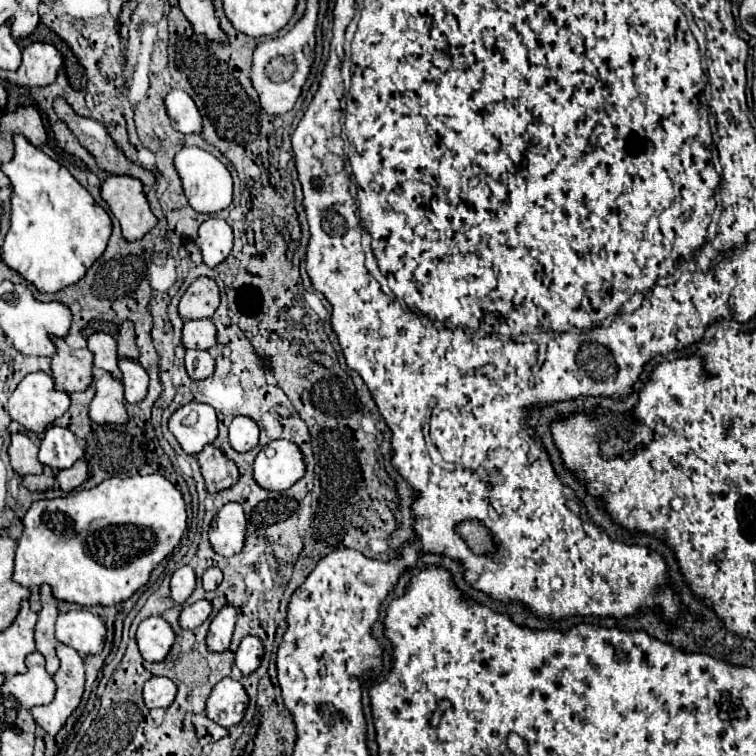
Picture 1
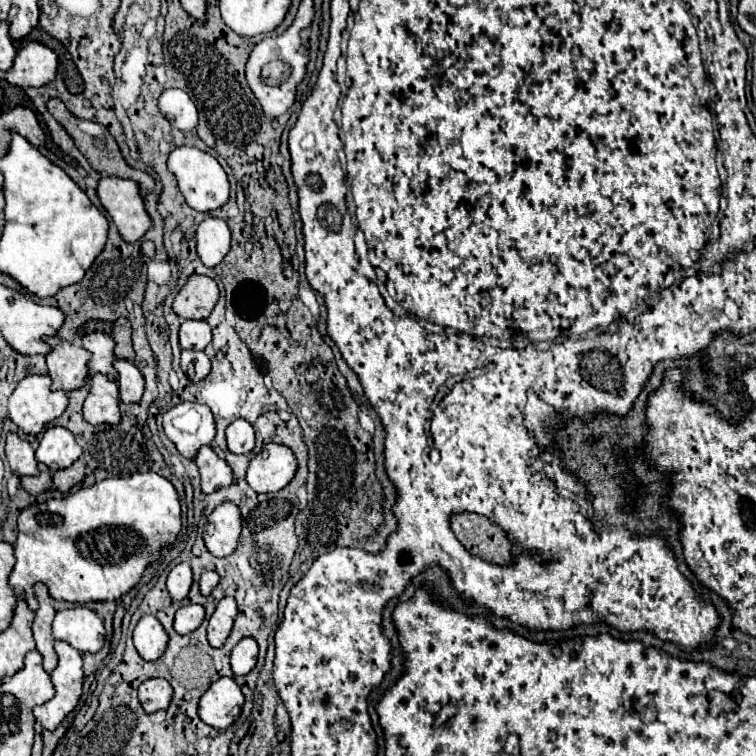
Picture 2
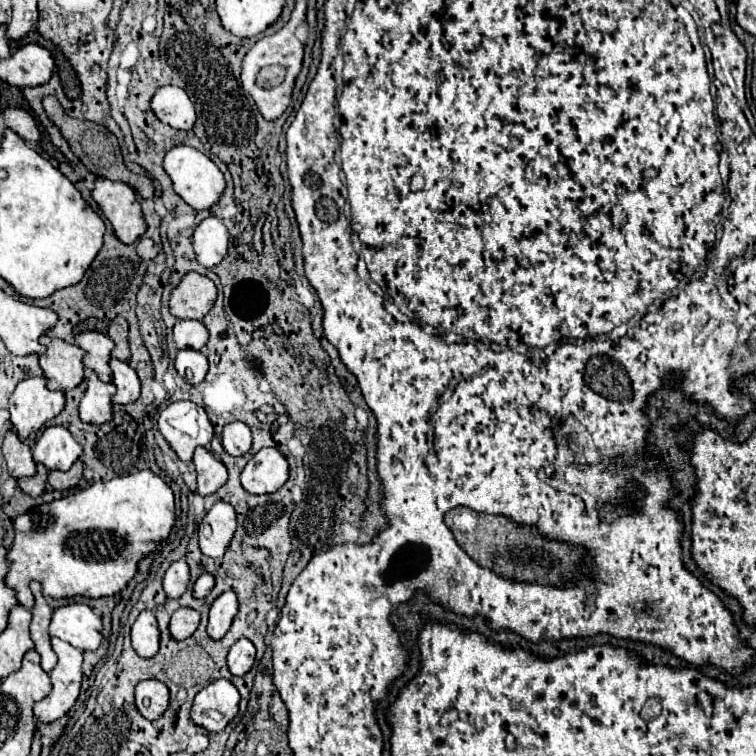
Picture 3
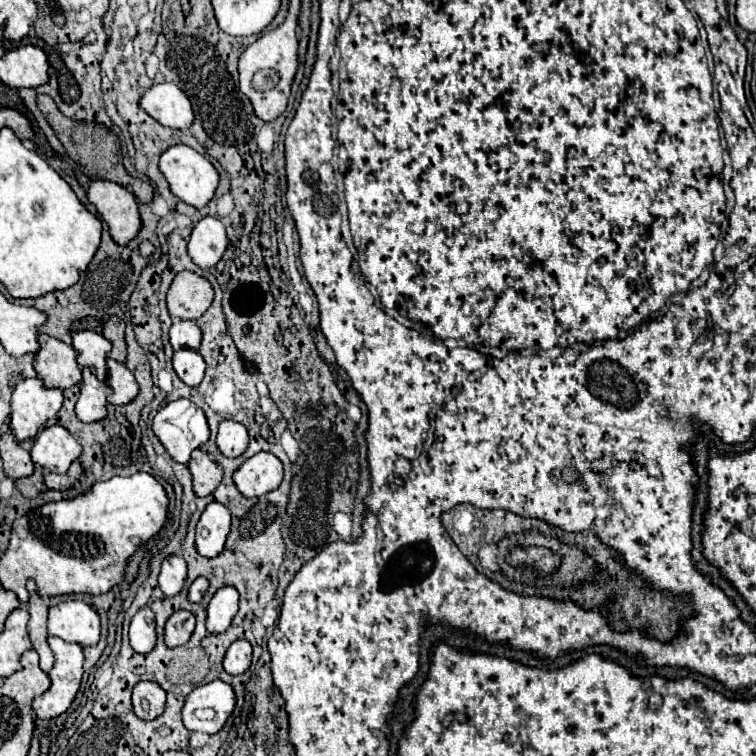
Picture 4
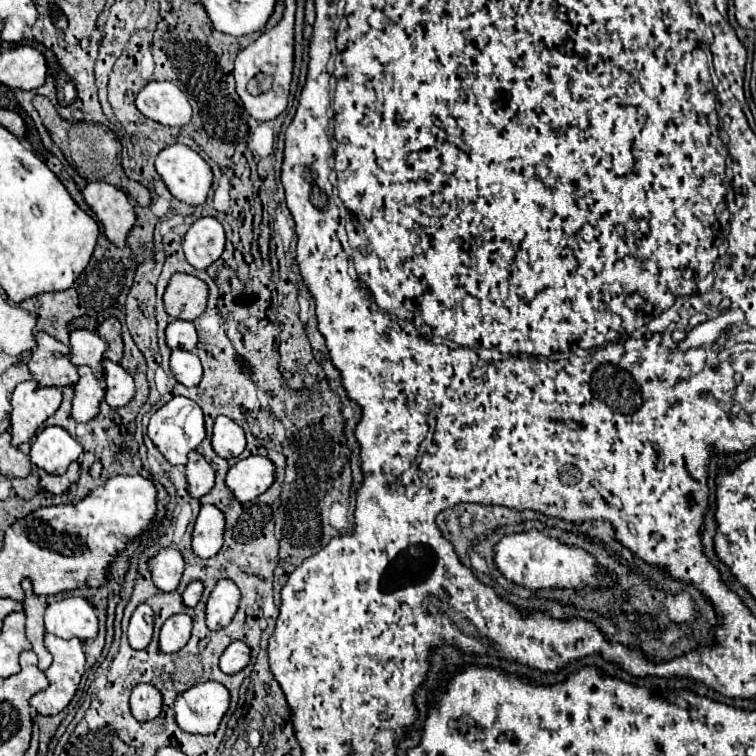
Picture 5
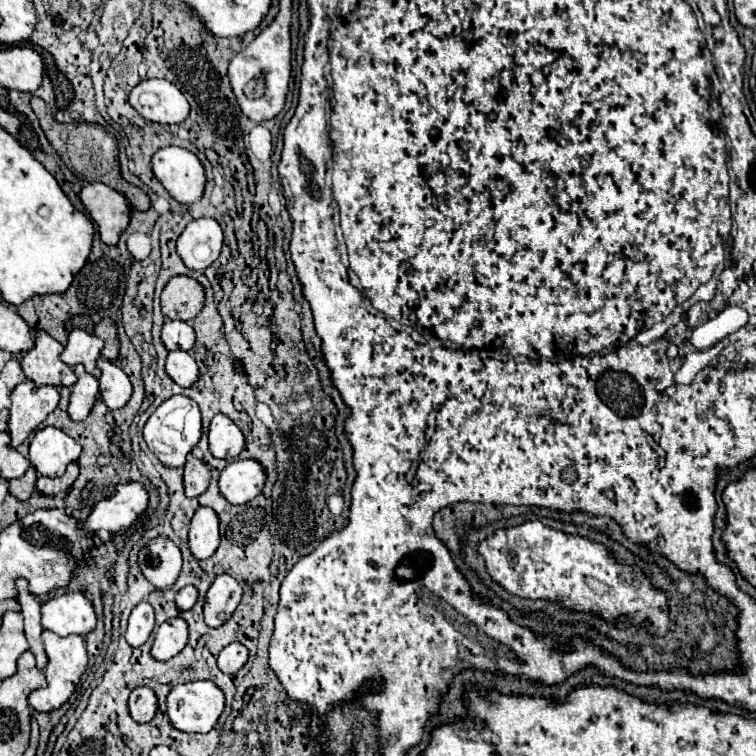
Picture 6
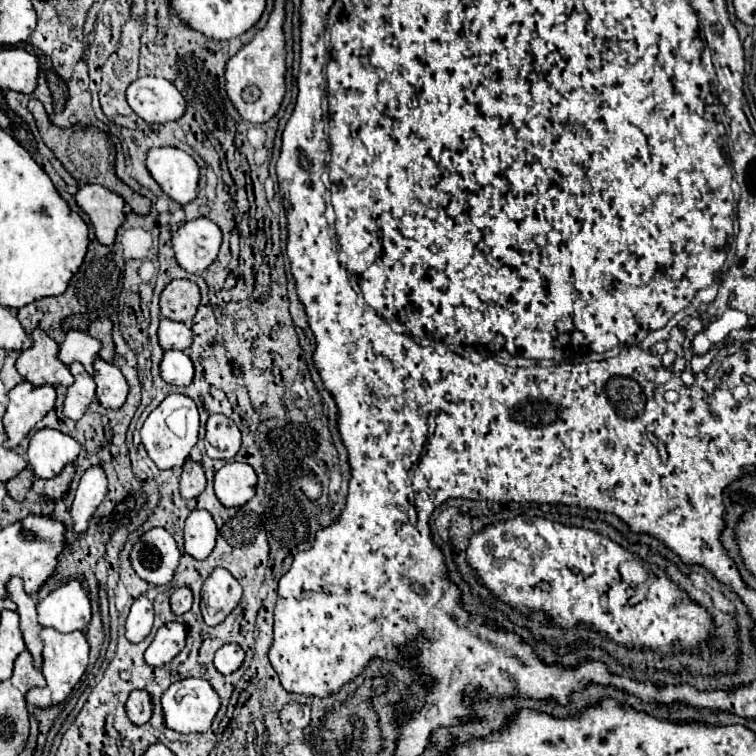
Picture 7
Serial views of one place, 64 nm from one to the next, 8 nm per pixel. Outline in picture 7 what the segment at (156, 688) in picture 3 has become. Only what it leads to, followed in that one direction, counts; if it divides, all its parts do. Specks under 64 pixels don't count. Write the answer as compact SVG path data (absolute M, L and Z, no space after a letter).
M134 690L126 702L126 712L128 718L134 724L146 724L152 716L152 698L146 690Z

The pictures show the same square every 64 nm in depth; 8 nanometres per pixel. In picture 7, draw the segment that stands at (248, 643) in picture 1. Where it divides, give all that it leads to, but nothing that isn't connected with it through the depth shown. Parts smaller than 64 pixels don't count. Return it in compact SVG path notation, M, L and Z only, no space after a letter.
M224 644L216 652L216 656L214 656L214 666L222 674L232 674L232 672L236 672L242 666L244 656L246 654L244 654L244 650L240 646L236 646L236 644Z

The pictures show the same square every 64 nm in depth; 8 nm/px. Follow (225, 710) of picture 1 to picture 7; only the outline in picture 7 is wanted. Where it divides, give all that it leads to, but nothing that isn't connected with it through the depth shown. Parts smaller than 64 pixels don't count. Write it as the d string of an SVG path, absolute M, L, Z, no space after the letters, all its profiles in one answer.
M184 678L162 694L164 722L180 734L206 732L220 710L220 696L204 678Z

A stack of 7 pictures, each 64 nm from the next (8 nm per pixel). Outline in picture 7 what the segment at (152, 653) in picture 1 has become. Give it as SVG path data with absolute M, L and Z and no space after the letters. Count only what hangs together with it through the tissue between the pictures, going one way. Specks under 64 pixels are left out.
M140 596L132 608L130 614L126 618L126 638L132 644L142 642L150 630L152 630L152 622L154 622L154 610L152 610L152 602L146 596Z

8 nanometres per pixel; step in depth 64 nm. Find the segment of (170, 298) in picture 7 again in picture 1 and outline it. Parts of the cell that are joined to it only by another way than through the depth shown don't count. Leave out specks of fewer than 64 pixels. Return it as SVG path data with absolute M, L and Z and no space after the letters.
M198 278L184 292L178 304L178 312L184 320L212 318L218 304L220 304L220 292L216 282L212 278Z

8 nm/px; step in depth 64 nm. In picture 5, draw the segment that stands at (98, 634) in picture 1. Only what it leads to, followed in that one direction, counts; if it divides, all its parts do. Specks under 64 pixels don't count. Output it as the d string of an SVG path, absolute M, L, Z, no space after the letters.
M64 598L48 604L44 616L46 632L60 638L80 638L80 642L98 636L98 618L84 598Z

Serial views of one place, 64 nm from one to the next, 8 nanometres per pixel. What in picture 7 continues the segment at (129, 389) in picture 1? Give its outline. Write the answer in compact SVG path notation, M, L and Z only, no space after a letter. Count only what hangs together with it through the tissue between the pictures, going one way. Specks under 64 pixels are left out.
M102 358L94 360L96 368L96 396L104 408L118 410L128 396L128 382L124 374L120 374L120 368L116 368L112 362L104 362Z

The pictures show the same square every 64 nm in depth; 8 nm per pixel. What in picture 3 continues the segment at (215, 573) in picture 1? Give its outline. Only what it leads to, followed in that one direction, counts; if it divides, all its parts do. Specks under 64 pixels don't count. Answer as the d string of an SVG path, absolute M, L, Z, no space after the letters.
M204 572L204 574L196 580L196 584L194 584L194 596L196 596L196 598L206 598L214 584L216 584L216 578L214 578L212 574Z

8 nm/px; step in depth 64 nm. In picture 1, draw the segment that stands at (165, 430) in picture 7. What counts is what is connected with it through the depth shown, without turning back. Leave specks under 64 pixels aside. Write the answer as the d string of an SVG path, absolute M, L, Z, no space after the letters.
M190 402L170 416L168 428L186 454L198 454L206 444L216 440L218 418L212 406Z

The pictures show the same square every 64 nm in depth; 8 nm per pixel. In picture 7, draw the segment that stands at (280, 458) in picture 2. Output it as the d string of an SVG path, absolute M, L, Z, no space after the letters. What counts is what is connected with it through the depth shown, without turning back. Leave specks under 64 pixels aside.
M226 462L214 478L214 492L224 506L244 506L256 494L258 476L246 462Z

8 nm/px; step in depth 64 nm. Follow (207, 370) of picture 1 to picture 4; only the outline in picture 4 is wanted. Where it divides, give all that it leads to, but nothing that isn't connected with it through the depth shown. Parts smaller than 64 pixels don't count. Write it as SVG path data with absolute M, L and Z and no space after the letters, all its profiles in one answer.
M176 350L172 364L174 364L178 378L186 382L188 386L198 386L202 382L206 362L204 358L200 358L196 350Z

